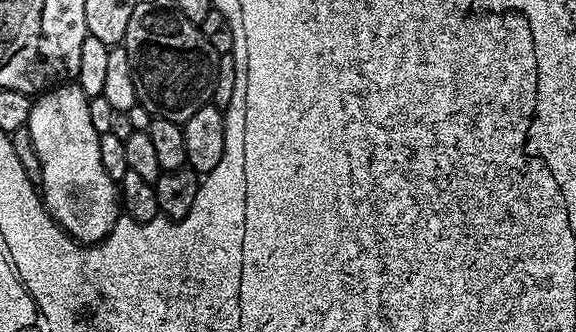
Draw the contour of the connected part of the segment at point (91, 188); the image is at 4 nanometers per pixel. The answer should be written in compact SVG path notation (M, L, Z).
M64 83L46 90L32 104L26 129L31 133L37 159L41 163L41 196L47 214L60 225L74 241L86 246L98 245L106 241L121 216L121 198L117 182L105 175L105 166L101 164L99 134L93 129L89 115L89 98L75 83Z

